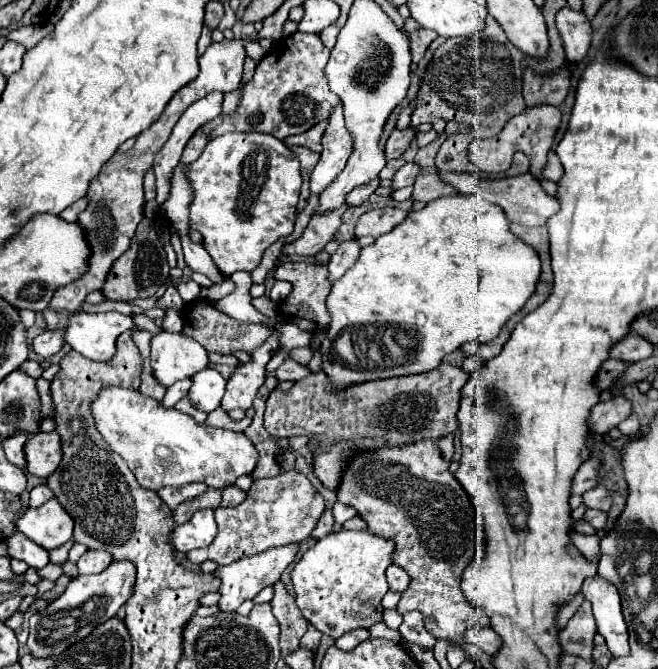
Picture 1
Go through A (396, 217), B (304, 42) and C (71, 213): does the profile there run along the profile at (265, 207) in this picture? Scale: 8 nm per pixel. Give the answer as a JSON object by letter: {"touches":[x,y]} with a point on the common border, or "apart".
{"A":"apart","B":{"touches":[249,132]},"C":"apart"}

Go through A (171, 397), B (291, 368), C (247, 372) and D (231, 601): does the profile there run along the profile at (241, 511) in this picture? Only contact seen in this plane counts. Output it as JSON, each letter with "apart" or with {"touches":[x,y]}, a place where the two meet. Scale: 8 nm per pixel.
{"A":"apart","B":"apart","C":"apart","D":{"touches":[257,553]}}

